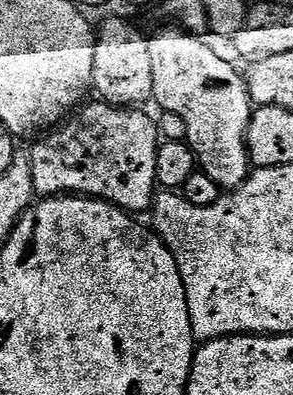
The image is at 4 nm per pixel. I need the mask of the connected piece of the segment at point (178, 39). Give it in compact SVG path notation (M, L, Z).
M181 28L162 30L155 38L149 39L152 52L152 88L153 101L159 102L165 113L180 116L184 120L186 141L194 149L194 157L201 173L212 176L223 191L235 190L250 173L252 163L246 150L246 129L250 123L252 103L250 93L246 91L246 80L241 73L234 71L230 62L225 62L201 37L186 33Z

